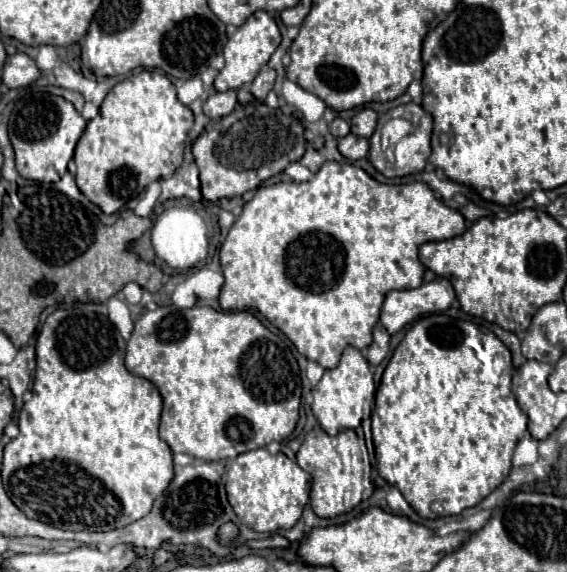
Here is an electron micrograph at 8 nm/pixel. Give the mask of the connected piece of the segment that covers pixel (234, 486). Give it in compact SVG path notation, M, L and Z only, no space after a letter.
M256 448L230 460L221 484L225 486L228 503L234 508L234 514L242 524L256 532L292 528L308 504L310 492L310 476L286 454L270 454L266 448Z

